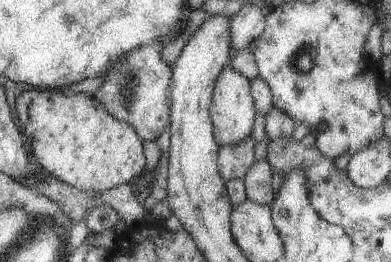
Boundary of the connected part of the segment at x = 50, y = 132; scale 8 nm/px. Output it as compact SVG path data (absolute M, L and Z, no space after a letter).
M29 88L17 97L17 116L45 174L77 189L105 192L142 175L145 148L138 131L115 120L106 105L87 93Z

